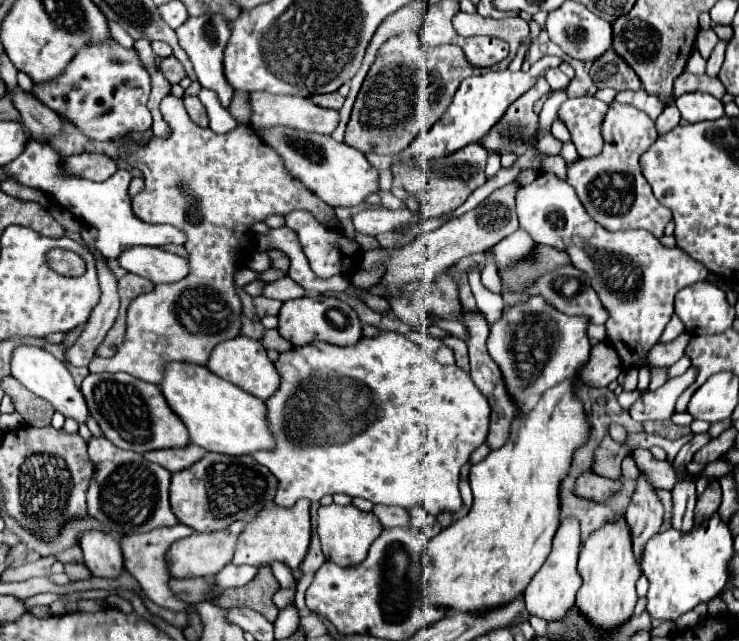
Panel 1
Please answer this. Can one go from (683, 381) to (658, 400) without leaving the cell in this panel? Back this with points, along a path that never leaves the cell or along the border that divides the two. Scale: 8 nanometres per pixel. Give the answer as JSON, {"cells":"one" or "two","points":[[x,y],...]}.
{"cells":"one","points":[[670,393]]}

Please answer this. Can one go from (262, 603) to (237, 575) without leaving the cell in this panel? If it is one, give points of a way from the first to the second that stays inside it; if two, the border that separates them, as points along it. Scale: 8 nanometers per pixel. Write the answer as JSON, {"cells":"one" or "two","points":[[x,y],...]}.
{"cells":"two","points":[[219,591],[245,586],[245,584],[248,584],[253,578],[257,577],[260,567]]}

